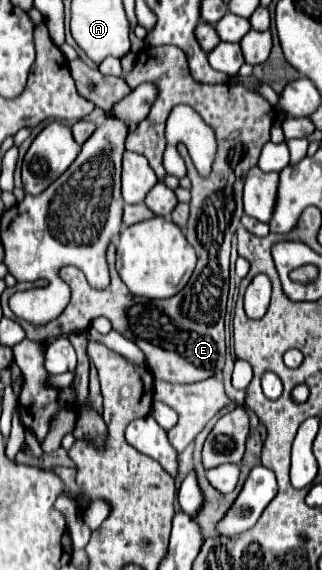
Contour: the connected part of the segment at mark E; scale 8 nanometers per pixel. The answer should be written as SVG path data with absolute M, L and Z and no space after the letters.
M165 45L165 47L143 47L137 55L137 65L133 67L131 73L125 75L125 81L135 87L141 83L153 83L157 87L157 103L153 103L151 113L147 115L145 121L141 121L135 131L129 131L129 137L125 141L127 151L147 151L147 139L165 139L165 121L167 115L171 113L171 109L179 103L185 103L189 107L193 107L207 125L211 125L217 133L217 141L219 141L219 153L213 165L213 173L209 179L203 179L197 169L193 167L191 159L185 159L187 169L189 169L189 179L193 183L191 189L191 217L187 223L187 239L193 245L193 249L197 251L197 267L195 273L191 275L189 283L173 297L169 299L161 299L161 301L151 301L151 299L143 299L133 295L125 283L121 281L121 277L117 275L115 267L117 249L109 245L107 251L107 261L109 261L109 269L111 269L111 285L103 291L91 289L91 285L87 283L85 275L67 265L59 271L59 277L71 287L71 301L69 307L65 307L63 315L49 321L47 325L41 327L25 327L27 331L27 339L45 343L51 337L59 337L59 333L67 335L67 333L77 333L77 331L85 331L91 321L99 315L107 317L113 323L113 329L117 329L121 335L125 335L127 339L135 341L135 345L145 353L145 359L149 363L149 369L153 373L155 379L161 381L169 381L169 383L197 383L203 379L209 379L209 373L213 371L221 371L225 365L225 329L223 329L223 317L225 317L225 303L227 303L227 291L229 291L229 255L231 255L231 239L235 235L235 229L241 223L243 217L243 183L245 177L249 173L249 167L253 167L261 155L263 145L271 139L271 125L275 119L275 109L271 107L271 103L259 95L257 91L247 91L243 87L237 87L233 83L219 83L219 85L201 85L195 83L193 77L189 75L187 69L187 59L185 53L173 45Z

